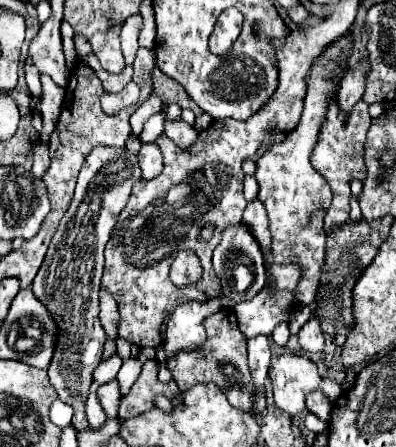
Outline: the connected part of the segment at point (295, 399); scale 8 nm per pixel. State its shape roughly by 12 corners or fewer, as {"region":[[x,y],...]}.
{"region":[[296,354],[270,364],[274,404],[290,416],[312,390],[332,402],[338,382],[320,378],[316,364]]}

